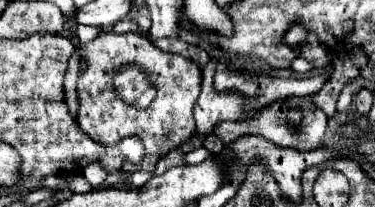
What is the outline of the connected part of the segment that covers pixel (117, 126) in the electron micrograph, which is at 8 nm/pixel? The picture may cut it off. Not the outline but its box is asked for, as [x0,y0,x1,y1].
[78,32,202,172]

